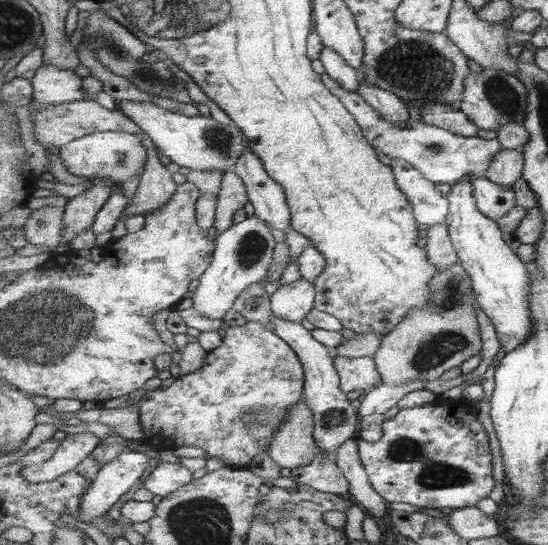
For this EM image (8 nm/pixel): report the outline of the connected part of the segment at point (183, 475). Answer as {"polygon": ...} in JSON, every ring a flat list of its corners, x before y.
{"polygon":[[159,462,159,464,148,474,143,482,143,487,157,496,165,497,191,483,193,471,185,465,173,464,171,462]]}

